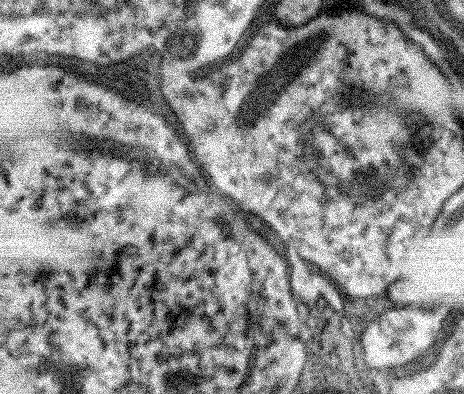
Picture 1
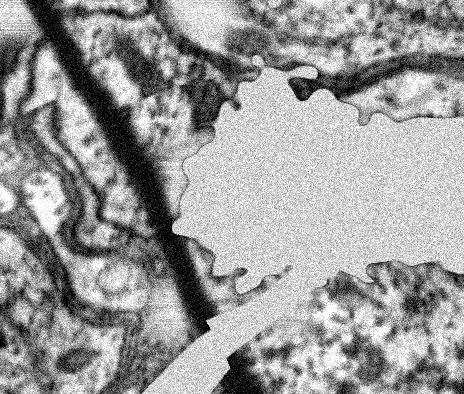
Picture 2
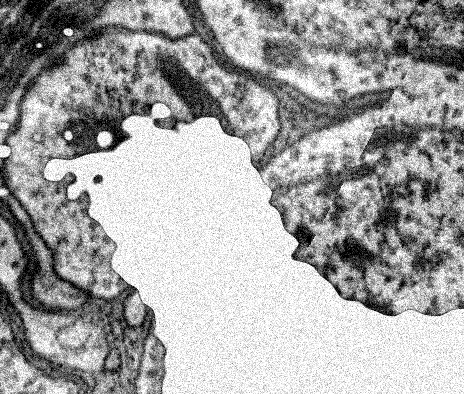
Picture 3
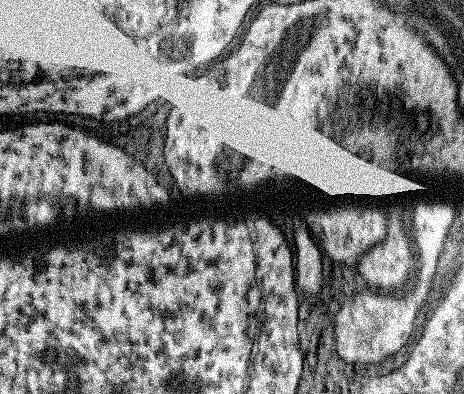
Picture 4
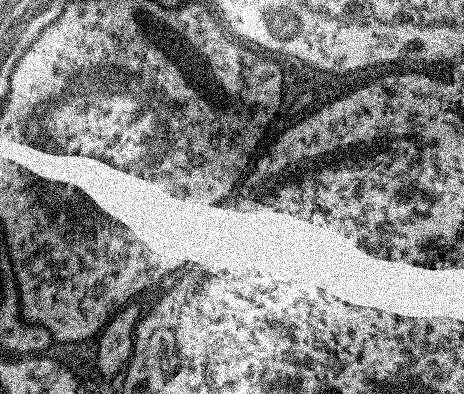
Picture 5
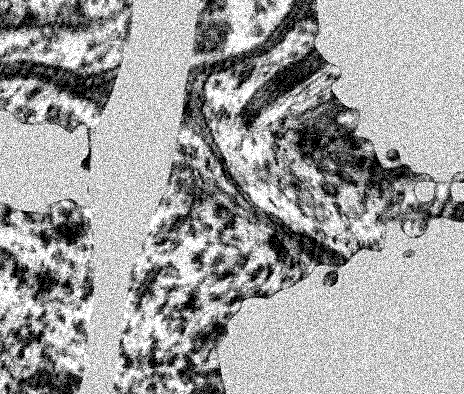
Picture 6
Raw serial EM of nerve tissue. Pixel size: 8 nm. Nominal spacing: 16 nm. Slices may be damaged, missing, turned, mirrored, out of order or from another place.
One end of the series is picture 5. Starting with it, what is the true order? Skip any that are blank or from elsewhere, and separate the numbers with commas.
5, 1, 6, 4, 3, 2

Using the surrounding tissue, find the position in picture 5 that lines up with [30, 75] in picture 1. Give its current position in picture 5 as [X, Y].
[416, 81]

